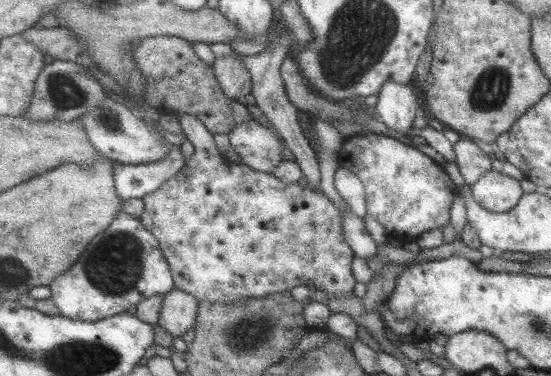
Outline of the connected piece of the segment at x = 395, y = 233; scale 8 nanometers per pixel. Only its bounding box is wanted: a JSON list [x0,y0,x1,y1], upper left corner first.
[336,133,459,244]

